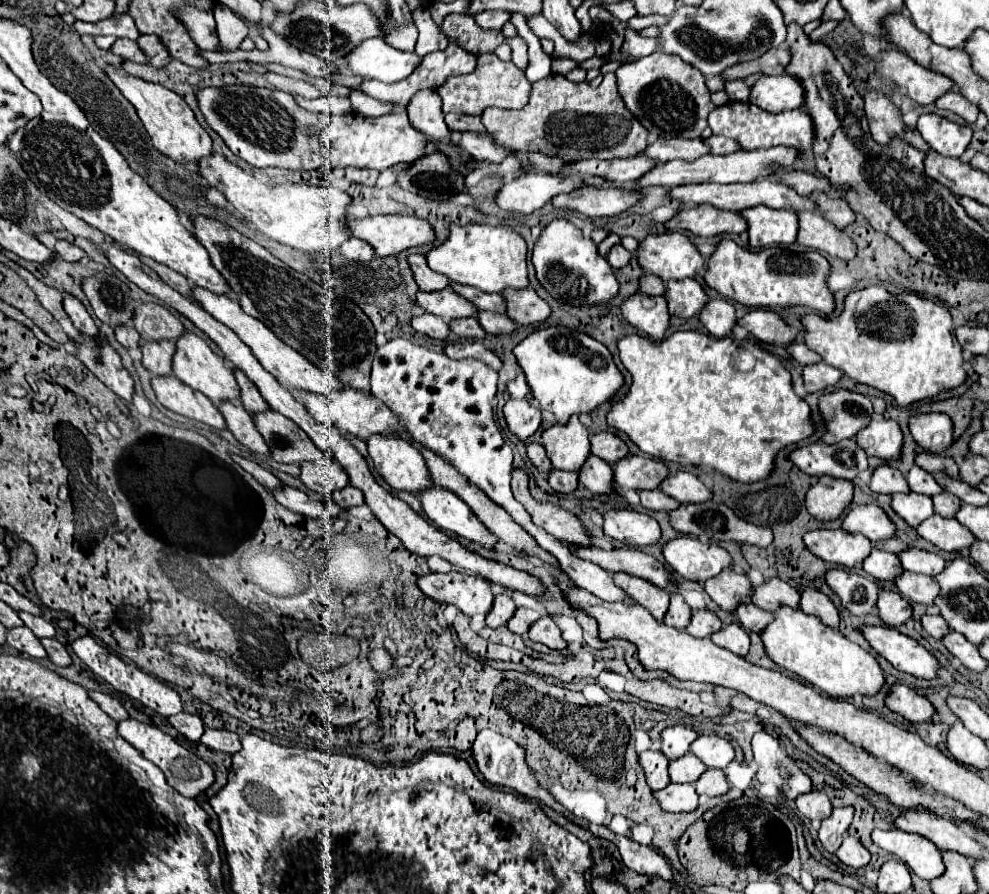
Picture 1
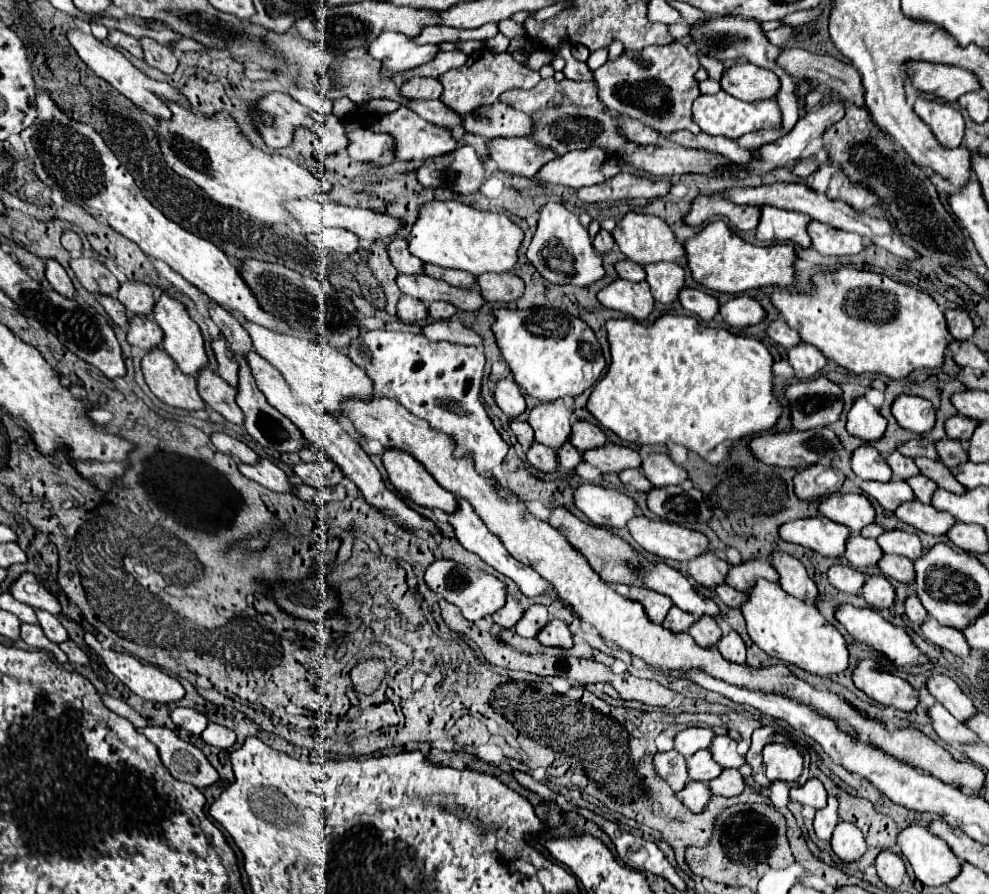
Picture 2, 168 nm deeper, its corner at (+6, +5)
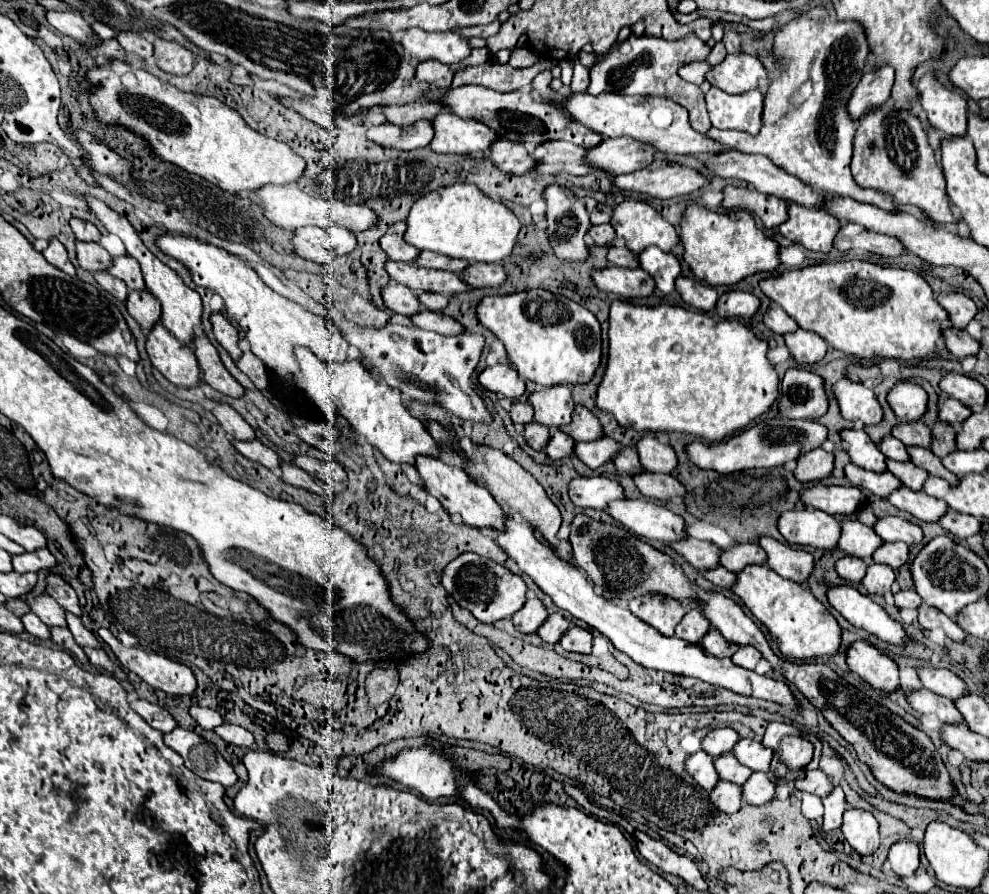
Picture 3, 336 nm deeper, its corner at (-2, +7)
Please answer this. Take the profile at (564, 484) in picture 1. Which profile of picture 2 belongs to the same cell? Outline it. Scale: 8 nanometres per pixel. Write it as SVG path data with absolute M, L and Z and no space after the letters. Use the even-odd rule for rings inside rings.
M534 442L534 444L530 446L530 450L526 452L526 456L528 456L528 462L530 462L536 470L542 470L542 472L546 472L546 474L556 472L556 468L558 468L556 452L550 450L548 446L538 444L538 442Z

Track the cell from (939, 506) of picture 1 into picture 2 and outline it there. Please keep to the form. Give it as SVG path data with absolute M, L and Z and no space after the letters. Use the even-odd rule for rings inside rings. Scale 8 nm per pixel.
M922 474L910 478L908 484L910 484L910 488L912 488L914 494L916 494L916 498L918 498L922 504L930 504L930 502L932 502L932 496L934 496L934 490L938 488L934 482L930 482L930 478L926 478L926 476L922 476Z

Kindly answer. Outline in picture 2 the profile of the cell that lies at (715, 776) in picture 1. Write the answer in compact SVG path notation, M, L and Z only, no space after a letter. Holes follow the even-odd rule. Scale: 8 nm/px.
M726 768L718 778L714 778L714 782L708 782L708 786L714 796L730 798L730 796L738 796L744 790L744 778L738 770Z

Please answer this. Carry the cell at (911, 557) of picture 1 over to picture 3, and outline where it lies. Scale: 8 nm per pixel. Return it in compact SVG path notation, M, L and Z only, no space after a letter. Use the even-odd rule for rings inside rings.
M884 516L878 518L874 524L874 532L884 540L884 542L892 542L892 540L902 540L906 544L920 544L922 542L922 530L920 526L902 520L898 516Z

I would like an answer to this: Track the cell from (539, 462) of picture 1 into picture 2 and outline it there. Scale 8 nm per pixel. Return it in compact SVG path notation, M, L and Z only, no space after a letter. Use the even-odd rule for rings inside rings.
M512 422L510 428L512 428L514 436L518 438L518 442L522 444L522 448L528 450L532 446L532 442L534 442L534 432L530 430L530 424L528 422Z

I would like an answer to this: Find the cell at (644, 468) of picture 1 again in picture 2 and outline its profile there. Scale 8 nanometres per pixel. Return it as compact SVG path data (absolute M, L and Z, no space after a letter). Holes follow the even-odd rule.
M604 446L604 448L596 448L596 450L586 450L584 462L596 466L604 474L608 474L608 472L620 474L628 468L642 466L640 454L626 446Z

